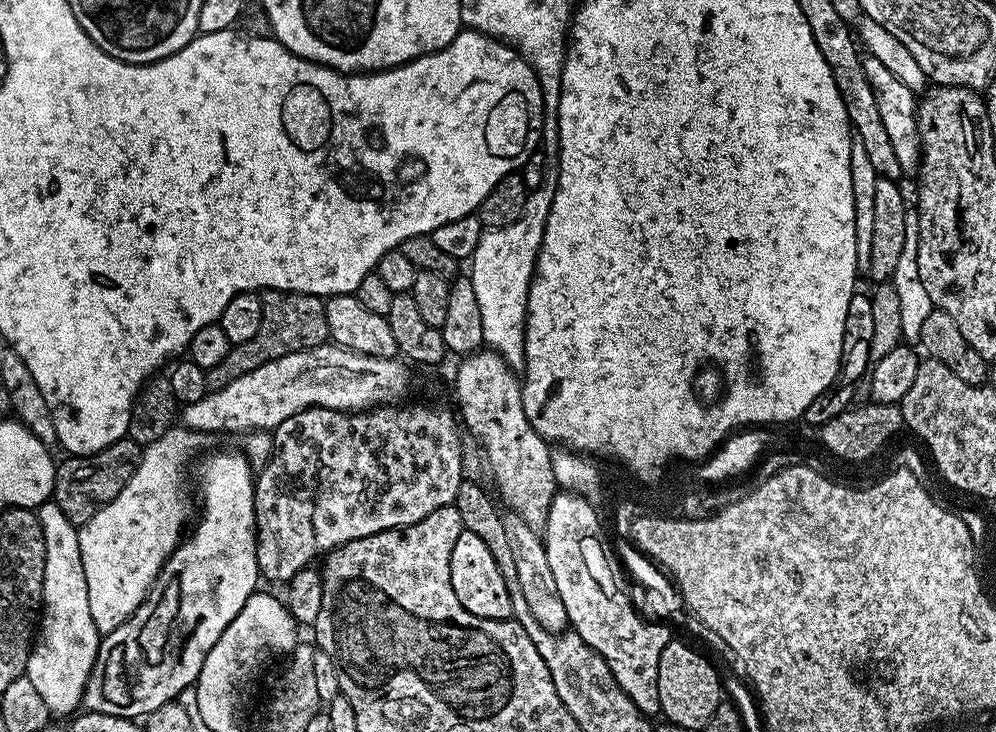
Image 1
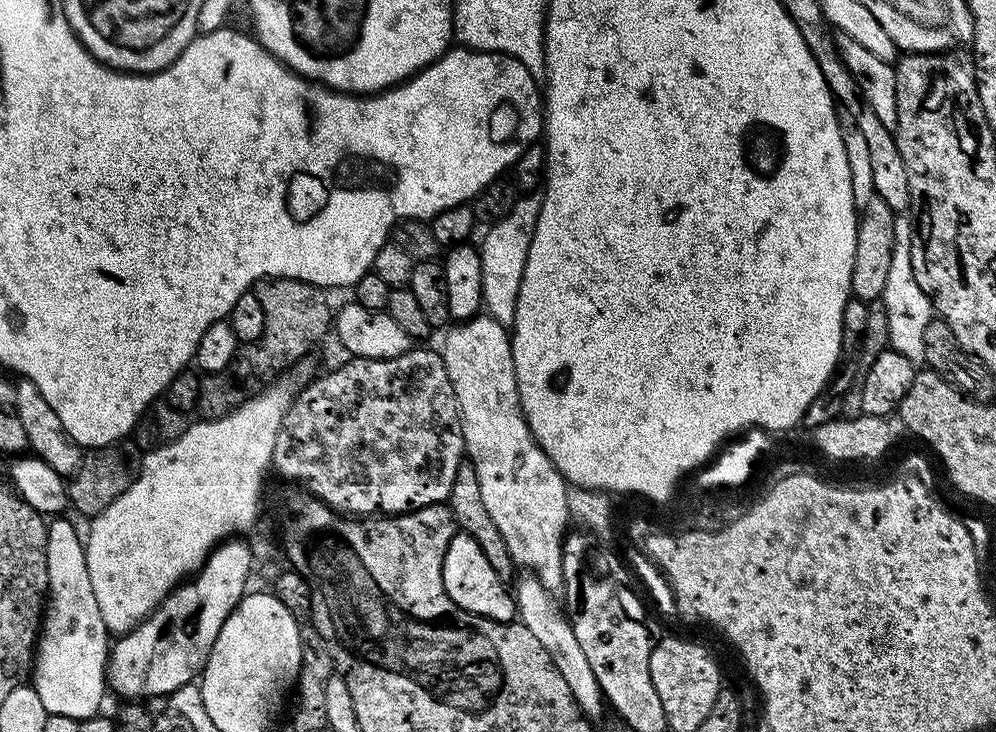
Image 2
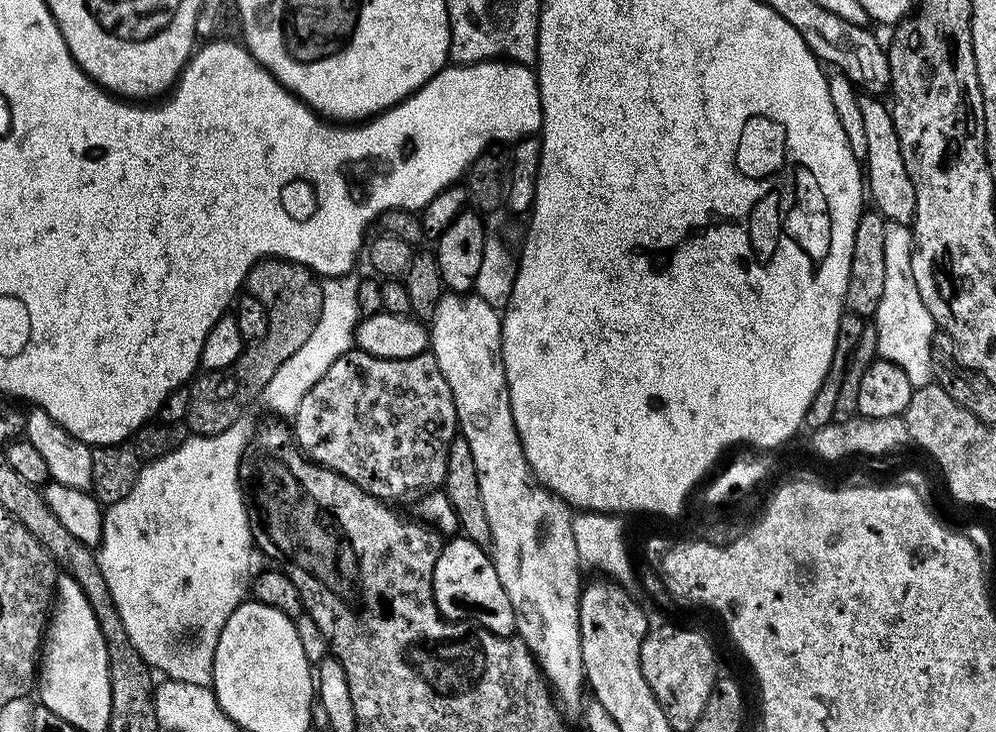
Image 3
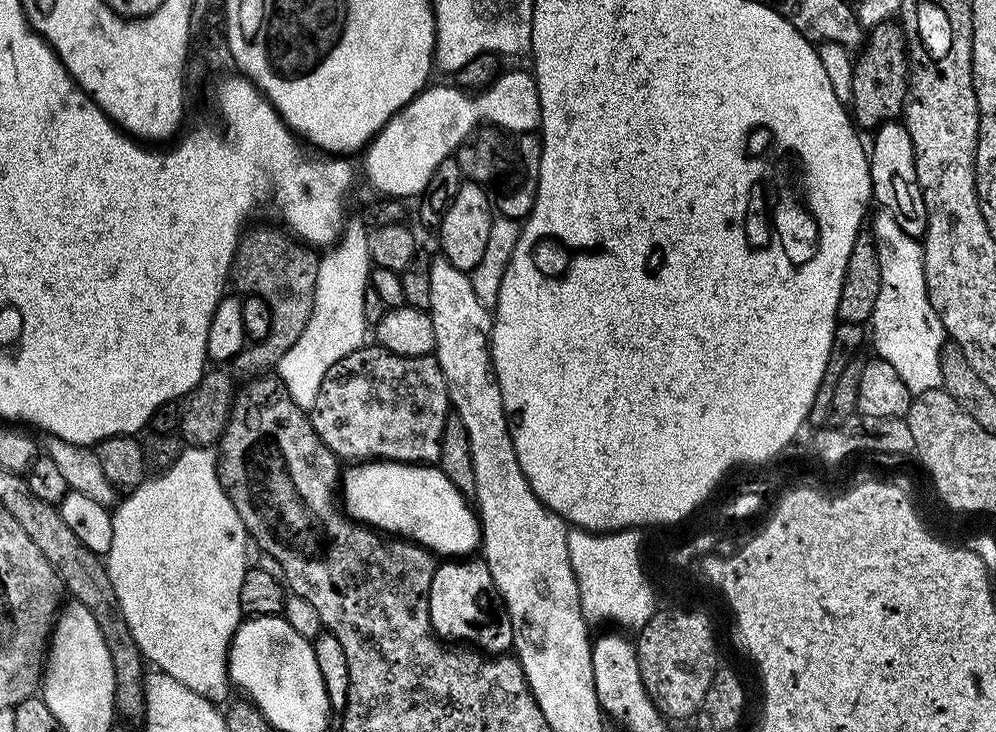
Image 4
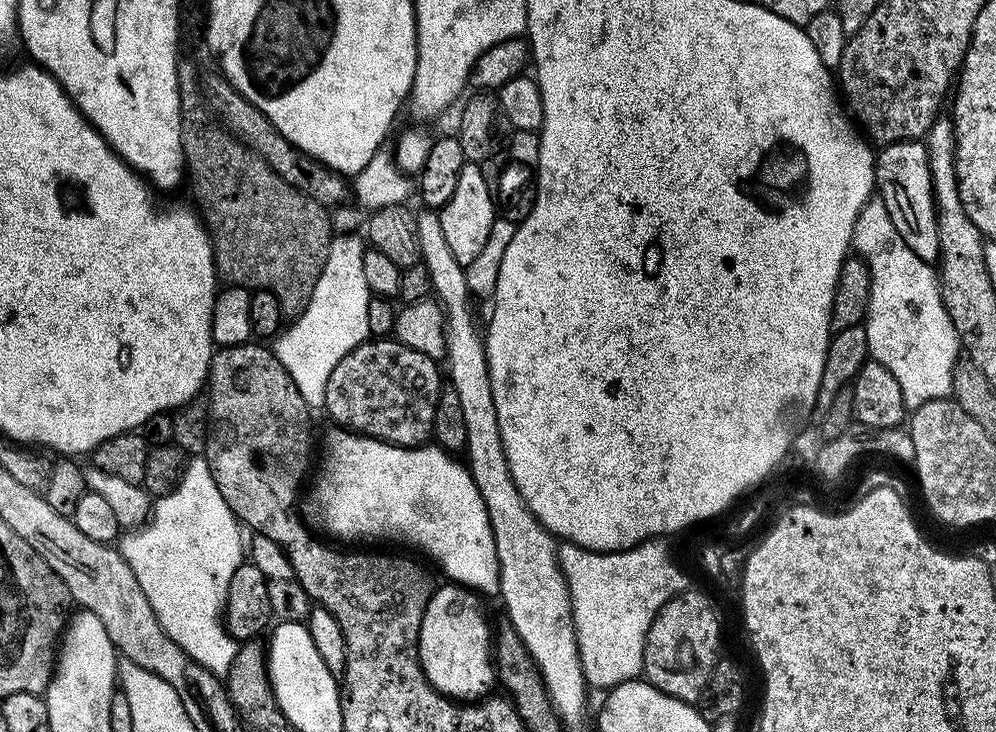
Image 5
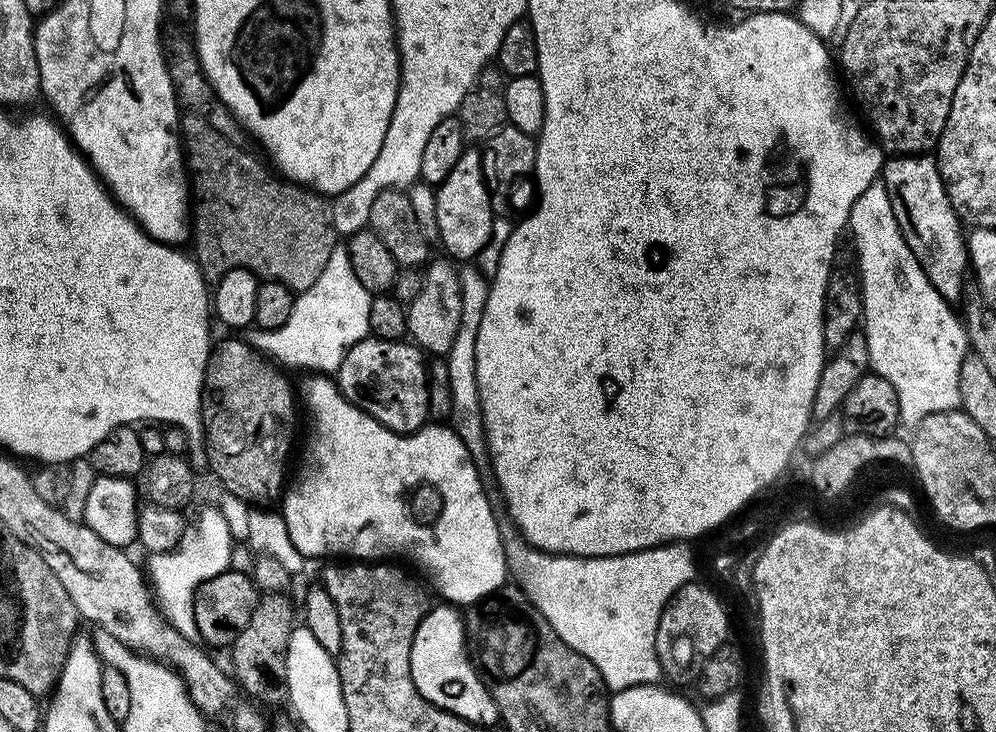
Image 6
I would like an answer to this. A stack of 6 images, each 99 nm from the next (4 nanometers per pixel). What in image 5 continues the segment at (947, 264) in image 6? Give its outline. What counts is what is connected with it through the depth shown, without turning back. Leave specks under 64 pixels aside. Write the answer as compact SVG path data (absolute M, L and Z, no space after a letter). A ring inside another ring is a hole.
M903 140L886 144L879 149L875 161L875 191L878 193L878 198L886 202L886 210L890 210L890 218L894 218L898 234L902 234L902 242L906 242L906 246L910 246L910 250L914 250L918 258L929 262L939 261L940 227L936 217L936 199L932 197L927 147L920 140Z

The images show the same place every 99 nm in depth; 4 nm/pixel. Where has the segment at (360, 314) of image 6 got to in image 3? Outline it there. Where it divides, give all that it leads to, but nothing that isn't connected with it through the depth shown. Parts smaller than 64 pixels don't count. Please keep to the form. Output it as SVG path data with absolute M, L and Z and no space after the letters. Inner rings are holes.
M348 273L342 276L327 277L321 281L323 306L318 325L310 334L310 338L306 338L306 343L291 358L286 358L286 362L282 362L278 374L274 374L274 378L270 378L270 382L264 387L262 400L263 403L268 403L270 411L277 412L278 415L285 416L285 418L295 416L310 386L314 386L314 382L318 382L318 378L322 378L322 374L326 374L326 370L330 370L330 366L334 366L334 362L338 362L342 354L353 351L356 342L355 328L360 321L359 280L357 275Z

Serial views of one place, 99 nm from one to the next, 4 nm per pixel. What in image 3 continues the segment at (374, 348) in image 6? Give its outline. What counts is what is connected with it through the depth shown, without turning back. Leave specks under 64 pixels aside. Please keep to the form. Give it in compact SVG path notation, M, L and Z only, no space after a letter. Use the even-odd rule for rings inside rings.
M353 350L342 354L342 358L338 358L338 362L334 362L334 366L330 366L330 370L326 370L326 374L322 374L322 378L318 378L318 382L314 382L314 386L310 386L310 390L306 394L306 398L302 398L302 403L299 404L295 416L291 417L290 431L297 448L315 464L321 464L323 468L329 468L342 474L347 480L354 482L362 490L366 490L382 502L396 502L392 500L400 500L403 496L414 495L413 497L415 497L417 494L439 489L443 485L446 478L446 454L450 454L450 442L458 434L454 394L450 390L450 382L446 382L446 378L442 378L442 370L438 370L438 362L432 357L431 351L418 354L414 358L391 360Z

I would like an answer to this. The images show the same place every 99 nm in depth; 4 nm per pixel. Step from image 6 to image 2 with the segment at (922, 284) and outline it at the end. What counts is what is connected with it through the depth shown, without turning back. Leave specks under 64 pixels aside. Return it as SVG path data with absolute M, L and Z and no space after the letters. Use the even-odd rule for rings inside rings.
M897 215L894 222L894 254L891 255L890 275L886 278L886 290L882 297L886 318L888 319L889 345L891 351L906 354L914 362L924 359L922 334L926 334L926 326L934 318L932 300L918 286L918 278L914 278L914 262L912 261L912 233L914 224L907 215Z

